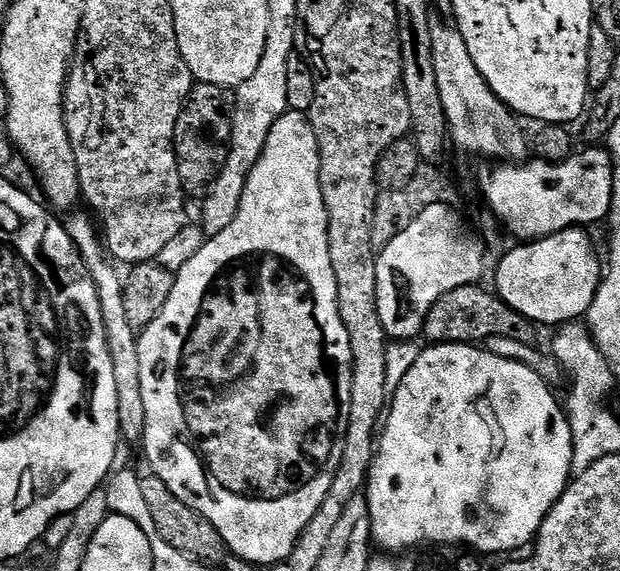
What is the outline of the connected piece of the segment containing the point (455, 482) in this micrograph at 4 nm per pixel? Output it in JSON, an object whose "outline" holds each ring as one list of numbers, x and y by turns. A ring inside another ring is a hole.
{"outline":[[435,343,423,349,416,365,408,369,408,377,400,381,400,389,396,389,396,393,389,400,388,414,384,419,374,463,370,466,370,478,366,480,364,498,370,514,368,530,371,540,377,546,379,543,382,546,379,548,386,553,402,553,419,545,465,545,478,553,507,553,512,549,519,549,520,545,533,543,544,517,548,517,552,505,556,505,556,501,572,478,572,429,569,428,563,404,560,399,558,403,557,397,550,391,553,391,551,384,545,383,528,365,517,363,508,357,492,357,492,353,478,345],[397,483,403,483,406,487,415,483,414,491,394,491]]}

